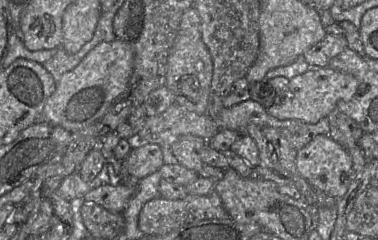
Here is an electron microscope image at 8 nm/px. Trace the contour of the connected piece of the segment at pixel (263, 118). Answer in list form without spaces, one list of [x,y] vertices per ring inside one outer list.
[[[249,99],[229,108],[223,108],[221,112],[212,118],[220,129],[245,131],[249,124],[256,124],[260,128],[277,127],[287,128],[297,134],[305,123],[296,119],[280,120],[270,115],[257,101]]]

